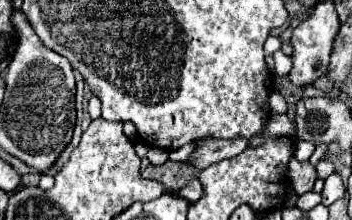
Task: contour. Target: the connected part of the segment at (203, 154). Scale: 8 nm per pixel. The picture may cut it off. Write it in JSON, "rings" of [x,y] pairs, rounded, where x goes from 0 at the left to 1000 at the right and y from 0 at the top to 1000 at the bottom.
{"rings":[[[670,614],[659,632],[602,632],[602,641],[557,668],[540,741],[551,759],[580,768],[580,759],[591,759],[602,741],[619,741],[619,732],[682,705],[699,668],[705,668],[705,641],[688,614]]]}

